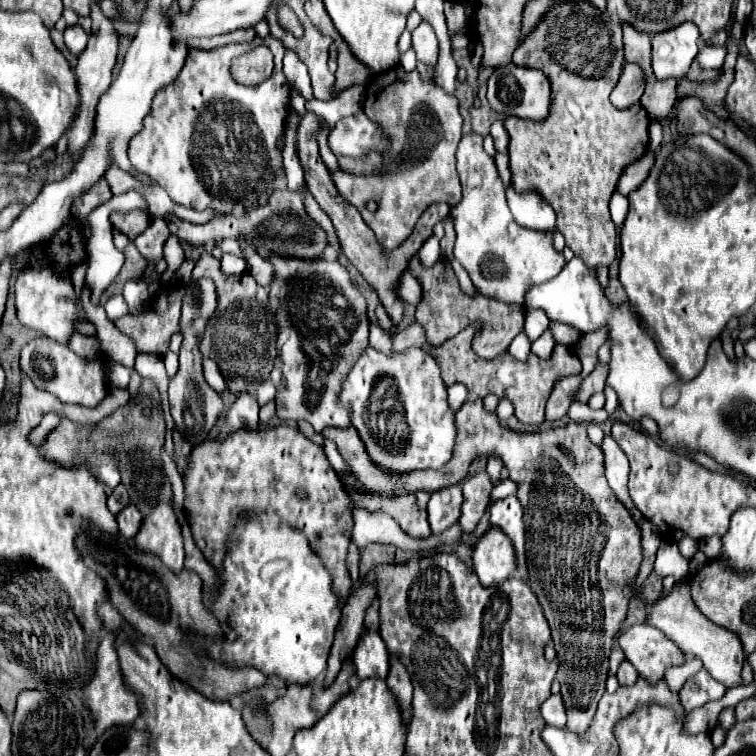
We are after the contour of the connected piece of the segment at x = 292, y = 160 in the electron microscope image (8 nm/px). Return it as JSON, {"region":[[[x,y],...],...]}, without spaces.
{"region":[[[294,112],[286,118],[286,146],[282,150],[282,162],[284,162],[284,174],[288,180],[290,190],[300,190],[304,184],[304,170],[296,156],[296,126],[300,116]]]}

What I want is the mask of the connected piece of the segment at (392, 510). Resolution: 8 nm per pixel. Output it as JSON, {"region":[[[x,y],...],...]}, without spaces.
{"region":[[[418,490],[408,496],[400,498],[384,498],[384,496],[362,496],[362,494],[350,494],[356,506],[366,508],[370,512],[386,512],[390,514],[400,528],[412,536],[412,538],[428,538],[432,536],[430,524],[428,524],[428,514],[426,514],[426,504],[430,500],[430,494],[424,490]]]}

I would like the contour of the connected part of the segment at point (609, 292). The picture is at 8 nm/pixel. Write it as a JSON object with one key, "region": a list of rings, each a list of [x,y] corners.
{"region":[[[610,276],[610,282],[608,282],[608,286],[606,286],[606,296],[612,298],[614,304],[622,304],[622,302],[628,300],[626,294],[624,294],[624,290],[622,290],[622,284],[618,282],[616,276]]]}

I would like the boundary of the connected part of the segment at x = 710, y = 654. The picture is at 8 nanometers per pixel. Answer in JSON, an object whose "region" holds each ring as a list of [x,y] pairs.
{"region":[[[685,580],[675,583],[674,592],[668,598],[662,598],[650,604],[648,614],[650,614],[648,622],[656,626],[658,630],[662,630],[684,654],[698,656],[712,678],[722,682],[726,688],[742,686],[740,672],[742,672],[742,662],[746,656],[740,648],[740,640],[736,640],[736,636],[732,636],[732,632],[728,632],[726,628],[712,624],[706,616],[698,612],[696,606],[692,606],[692,598],[688,596],[688,586]]]}

